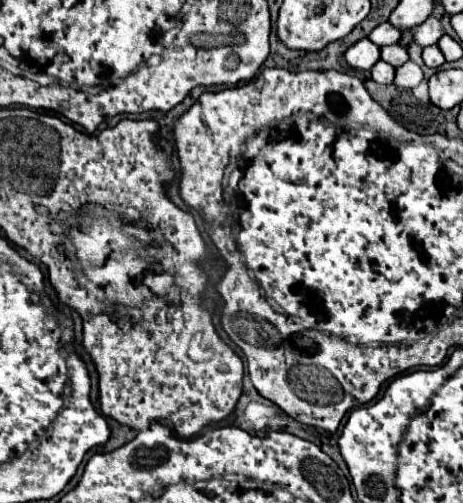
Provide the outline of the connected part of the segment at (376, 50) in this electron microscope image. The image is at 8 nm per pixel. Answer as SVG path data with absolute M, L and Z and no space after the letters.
M362 39L358 41L356 45L352 45L348 51L346 51L346 61L350 67L354 69L372 69L378 59L380 59L380 47L374 45L370 39Z

